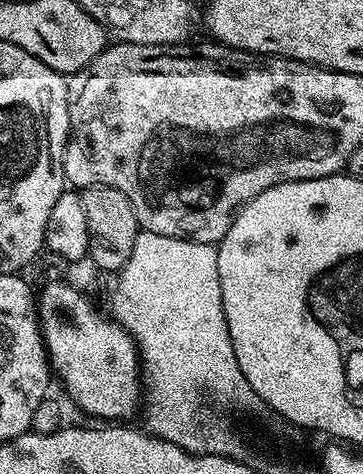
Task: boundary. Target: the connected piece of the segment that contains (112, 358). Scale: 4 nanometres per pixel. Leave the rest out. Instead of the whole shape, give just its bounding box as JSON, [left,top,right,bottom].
[38,281,142,423]

